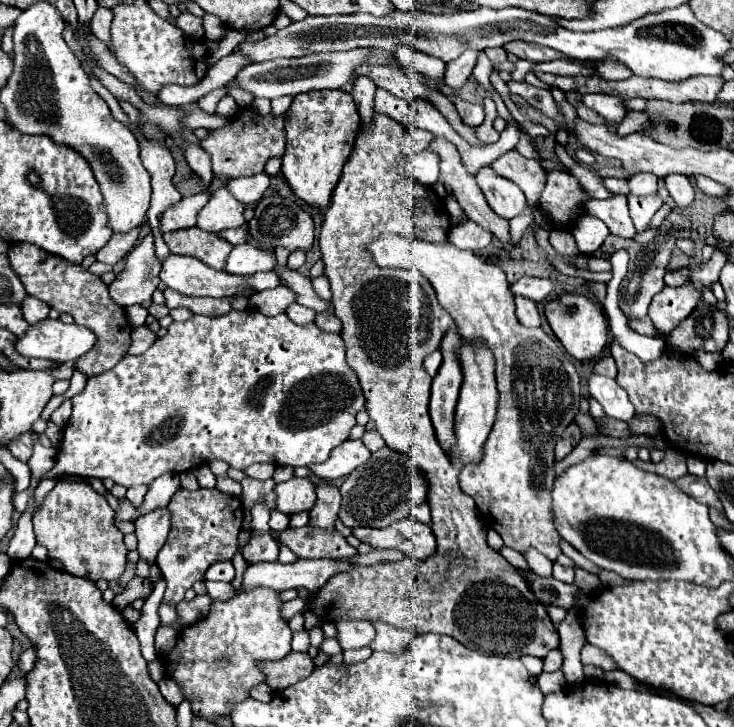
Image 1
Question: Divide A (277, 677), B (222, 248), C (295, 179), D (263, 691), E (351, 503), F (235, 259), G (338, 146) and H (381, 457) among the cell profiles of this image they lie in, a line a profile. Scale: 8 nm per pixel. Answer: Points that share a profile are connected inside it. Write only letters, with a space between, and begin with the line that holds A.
A
B
C G
D
E H
F

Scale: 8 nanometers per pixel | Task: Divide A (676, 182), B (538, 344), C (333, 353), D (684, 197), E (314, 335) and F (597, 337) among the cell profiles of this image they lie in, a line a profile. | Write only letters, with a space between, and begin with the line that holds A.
A D
B
C E
F

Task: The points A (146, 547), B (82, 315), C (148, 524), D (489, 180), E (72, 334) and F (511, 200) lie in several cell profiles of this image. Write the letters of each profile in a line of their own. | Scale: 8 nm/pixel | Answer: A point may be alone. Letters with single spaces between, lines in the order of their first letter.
A C
B
D F
E

